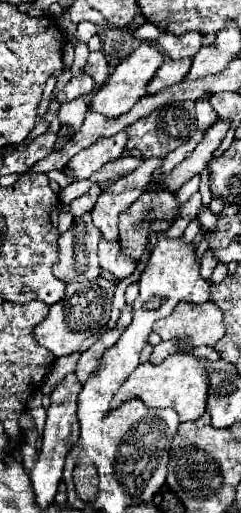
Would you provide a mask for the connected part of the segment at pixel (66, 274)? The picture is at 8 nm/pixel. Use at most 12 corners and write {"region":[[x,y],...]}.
{"region":[[90,213],[58,239],[54,275],[96,281],[100,231]]}

